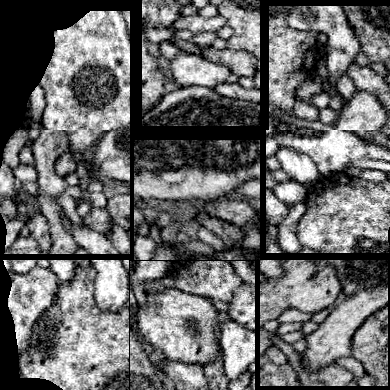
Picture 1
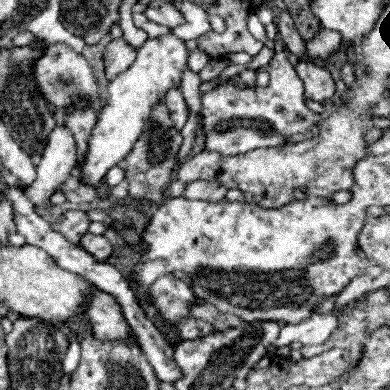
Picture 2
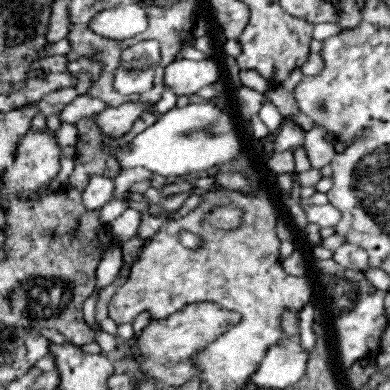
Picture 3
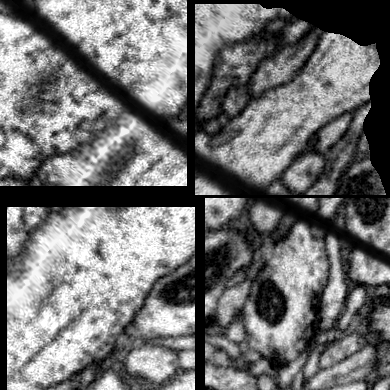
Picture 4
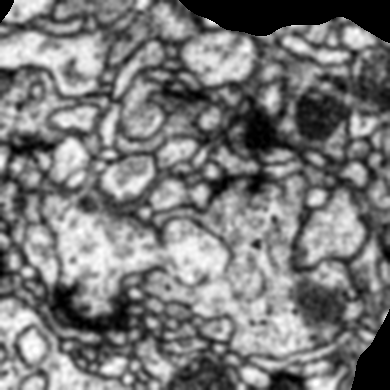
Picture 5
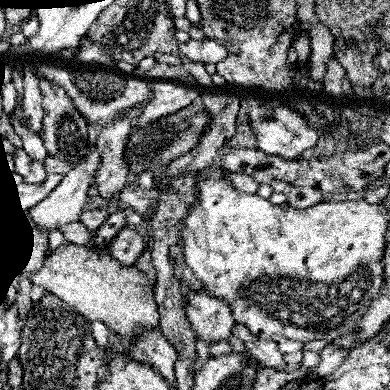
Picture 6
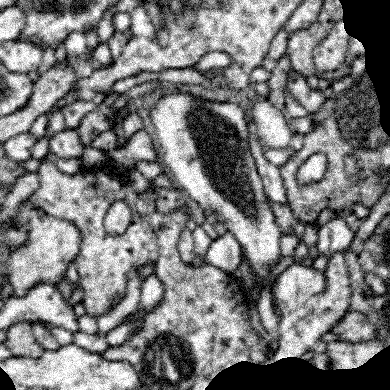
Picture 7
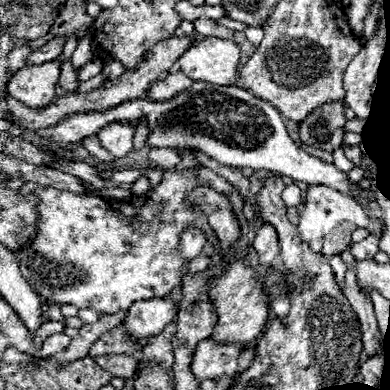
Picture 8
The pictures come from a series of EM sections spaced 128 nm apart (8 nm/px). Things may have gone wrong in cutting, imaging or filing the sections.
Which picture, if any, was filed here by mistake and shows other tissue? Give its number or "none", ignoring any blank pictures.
4

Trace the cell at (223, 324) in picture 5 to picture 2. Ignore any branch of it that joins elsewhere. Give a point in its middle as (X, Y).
(99, 246)

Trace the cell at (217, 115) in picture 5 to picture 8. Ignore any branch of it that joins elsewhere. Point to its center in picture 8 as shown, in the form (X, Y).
(117, 138)

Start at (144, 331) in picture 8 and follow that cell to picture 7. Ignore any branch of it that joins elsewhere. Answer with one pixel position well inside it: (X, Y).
(44, 303)

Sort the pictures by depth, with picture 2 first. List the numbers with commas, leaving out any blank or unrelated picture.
2, 6, 8, 1, 7, 3, 5

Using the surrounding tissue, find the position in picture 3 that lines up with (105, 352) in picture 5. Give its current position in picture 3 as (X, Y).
(308, 190)

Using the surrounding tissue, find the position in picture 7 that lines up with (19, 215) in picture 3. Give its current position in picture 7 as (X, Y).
(245, 344)

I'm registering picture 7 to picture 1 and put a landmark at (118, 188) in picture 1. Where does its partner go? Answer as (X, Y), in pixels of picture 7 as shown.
(123, 109)

